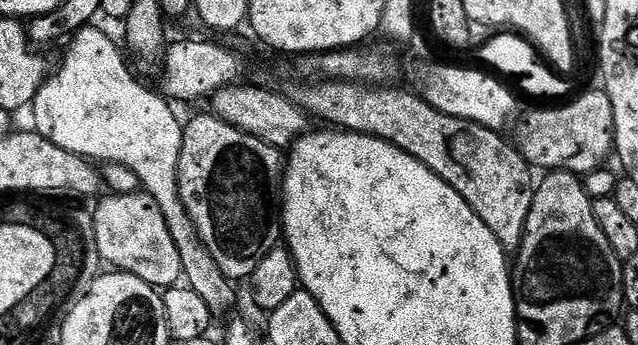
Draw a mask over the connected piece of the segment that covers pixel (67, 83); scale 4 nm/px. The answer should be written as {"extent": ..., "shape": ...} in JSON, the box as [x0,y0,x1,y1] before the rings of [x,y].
{"extent":[31,27,237,319],"shape":[[[86,27],[72,34],[68,42],[70,43],[69,54],[65,57],[65,66],[54,77],[52,74],[37,92],[37,97],[31,106],[33,121],[37,124],[34,125],[36,132],[42,137],[48,137],[59,147],[78,153],[80,157],[90,162],[116,163],[131,167],[131,171],[135,171],[135,175],[141,181],[141,189],[153,196],[159,203],[159,210],[166,219],[167,229],[181,253],[182,274],[188,288],[194,289],[207,302],[207,307],[213,312],[214,318],[221,319],[224,313],[232,311],[233,304],[237,301],[237,293],[233,290],[236,289],[234,282],[225,277],[223,271],[219,271],[219,263],[215,263],[215,259],[211,259],[211,255],[206,253],[205,246],[198,239],[181,205],[177,168],[181,158],[182,122],[177,122],[172,109],[174,106],[160,92],[152,93],[147,86],[140,85],[133,78],[133,73],[125,66],[125,57],[117,50],[116,43],[103,30],[97,28]]]}

